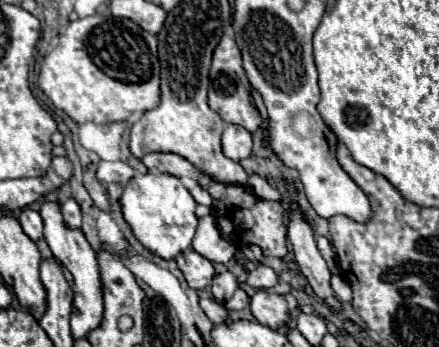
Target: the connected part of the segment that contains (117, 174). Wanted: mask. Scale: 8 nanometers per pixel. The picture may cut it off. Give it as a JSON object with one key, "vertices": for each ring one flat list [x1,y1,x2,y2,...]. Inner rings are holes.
{"vertices":[[101,161,97,169,97,179,99,181,117,181,121,185,127,185,135,177,135,169,131,169,123,161]]}

